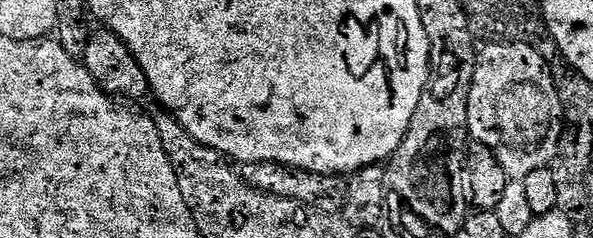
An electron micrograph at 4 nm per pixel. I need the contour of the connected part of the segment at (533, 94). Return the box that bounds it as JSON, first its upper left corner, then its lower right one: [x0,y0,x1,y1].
[468,41,566,181]

